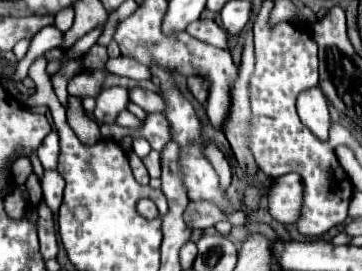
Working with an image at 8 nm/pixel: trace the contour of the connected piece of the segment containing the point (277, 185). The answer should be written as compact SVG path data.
M284 174L272 182L268 192L268 210L274 220L282 224L292 224L298 218L300 202L302 180L296 180L296 174Z

